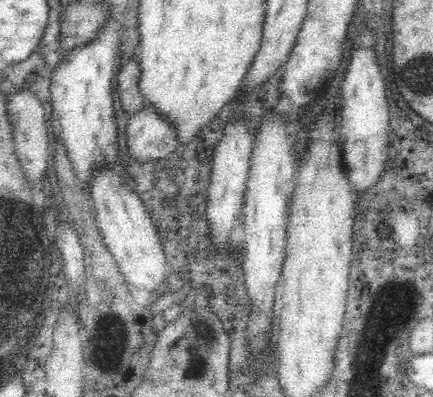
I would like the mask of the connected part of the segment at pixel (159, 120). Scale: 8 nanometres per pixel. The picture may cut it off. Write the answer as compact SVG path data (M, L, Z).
M153 104L130 115L126 134L131 156L139 161L163 159L180 144L177 122Z

